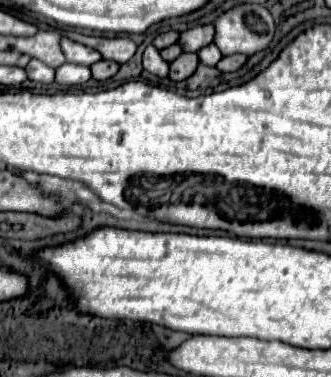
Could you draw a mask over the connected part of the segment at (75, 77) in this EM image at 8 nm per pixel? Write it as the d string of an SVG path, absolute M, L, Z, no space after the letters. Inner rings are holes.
M62 64L60 68L56 68L56 82L58 84L84 84L90 80L90 68L88 66L80 66L80 64Z

